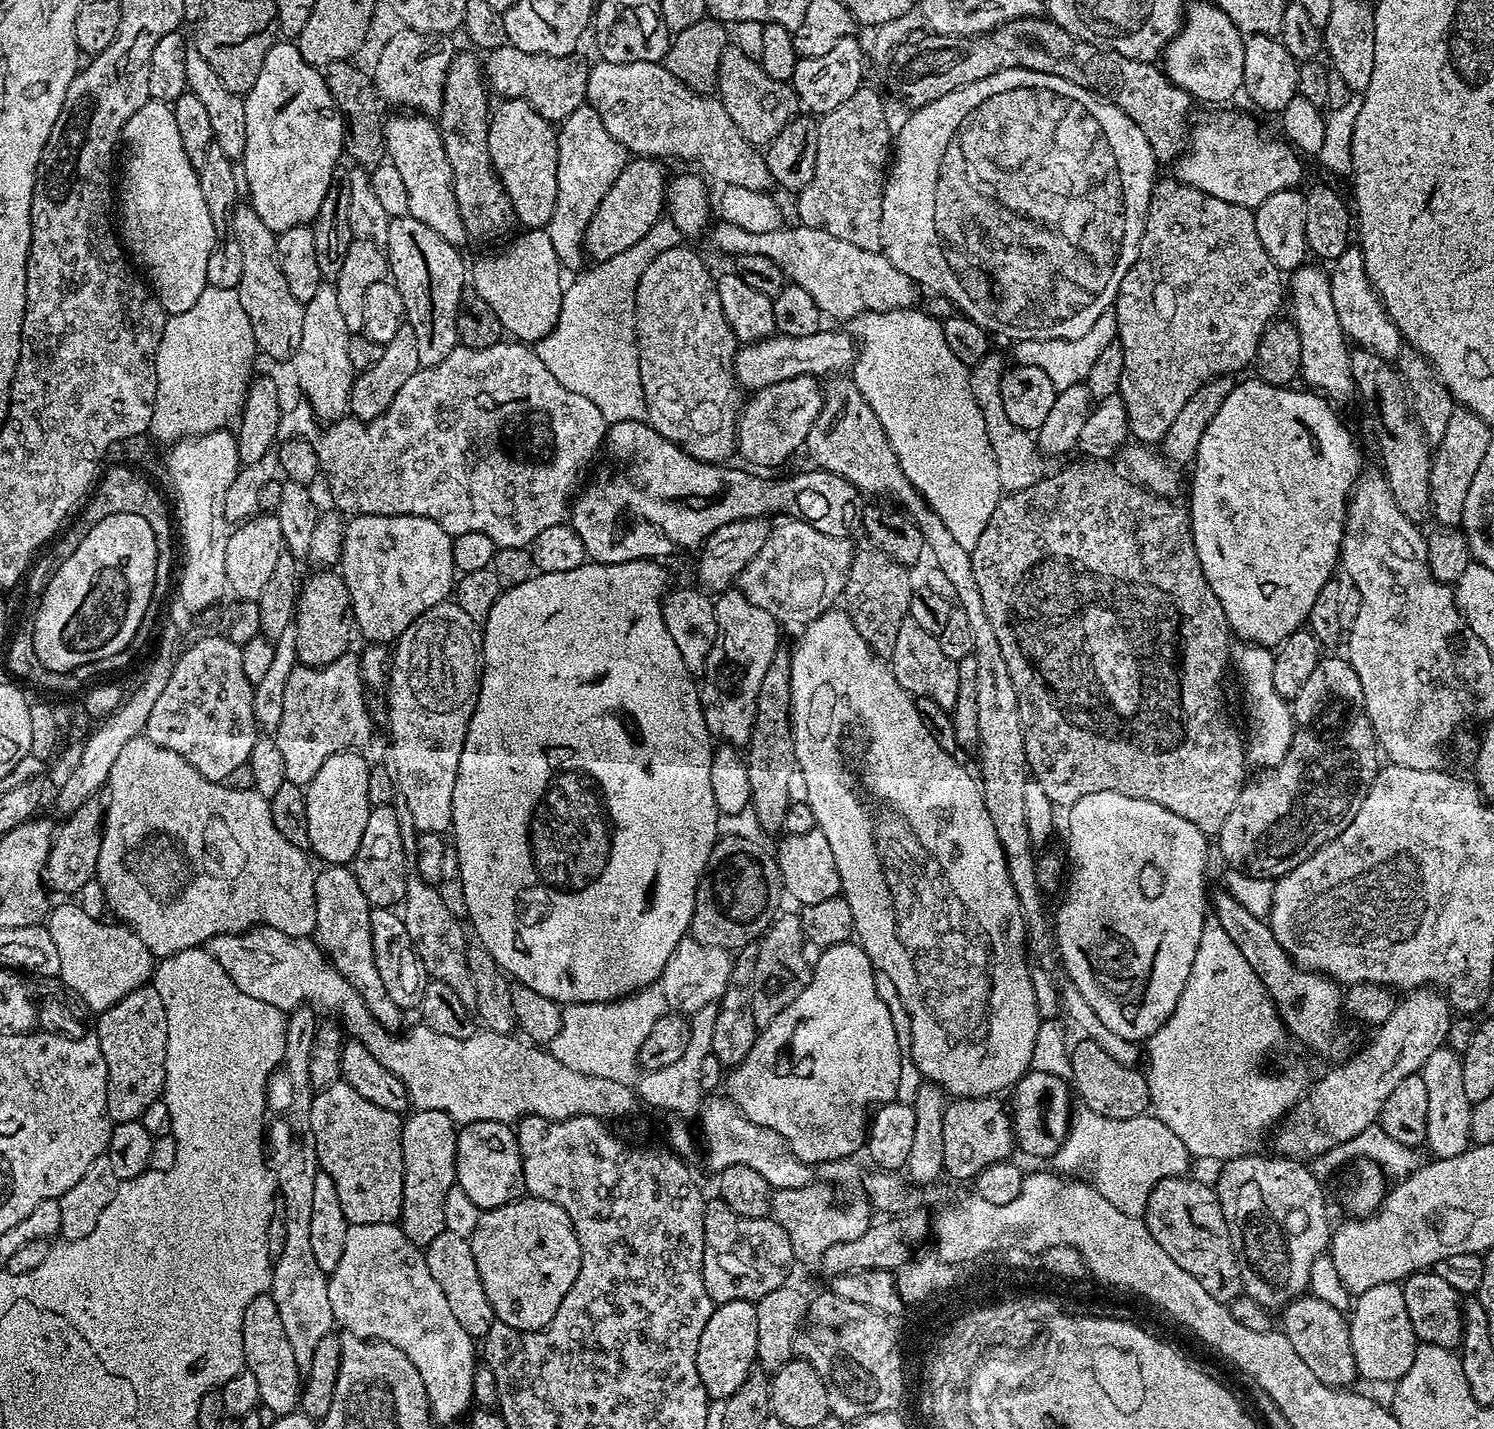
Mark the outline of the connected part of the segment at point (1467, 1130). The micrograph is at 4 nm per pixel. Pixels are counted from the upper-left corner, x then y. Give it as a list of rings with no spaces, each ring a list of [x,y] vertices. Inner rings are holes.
[[[1443,1047],[1434,1050],[1430,1058],[1419,1070],[1422,1082],[1426,1082],[1426,1095],[1429,1108],[1426,1110],[1426,1138],[1424,1144],[1432,1151],[1435,1159],[1454,1158],[1454,1154],[1462,1154],[1470,1146],[1472,1140],[1472,1109],[1474,1105],[1466,1098],[1466,1090],[1462,1087],[1461,1053],[1453,1048]]]

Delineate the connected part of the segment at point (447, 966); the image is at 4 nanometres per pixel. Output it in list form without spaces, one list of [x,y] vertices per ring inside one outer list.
[[[415,870],[408,874],[408,889],[402,901],[402,915],[406,930],[410,933],[410,942],[414,942],[414,950],[429,977],[449,984],[469,1010],[475,1009],[476,990],[472,986],[471,972],[468,969],[470,953],[464,928],[460,925],[463,924],[461,917],[450,914],[450,910],[442,902],[439,887],[426,883]]]

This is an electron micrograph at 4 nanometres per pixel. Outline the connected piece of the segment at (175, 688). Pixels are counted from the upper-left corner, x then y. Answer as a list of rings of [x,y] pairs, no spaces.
[[[219,634],[204,636],[177,655],[172,665],[170,682],[166,682],[166,690],[162,690],[154,710],[150,710],[143,735],[159,748],[177,752],[206,779],[222,782],[233,769],[248,763],[250,750],[254,750],[254,742],[258,738],[253,687],[250,678],[246,678],[246,670],[242,670],[240,645]]]

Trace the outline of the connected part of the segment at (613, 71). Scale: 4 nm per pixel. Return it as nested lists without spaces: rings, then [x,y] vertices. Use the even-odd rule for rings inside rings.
[[[600,60],[588,69],[587,103],[602,118],[602,126],[606,126],[610,138],[617,140],[629,153],[640,158],[665,158],[677,156],[680,160],[689,160],[709,181],[717,180],[720,186],[733,188],[742,186],[750,190],[768,192],[774,181],[764,161],[764,152],[757,145],[751,144],[730,122],[730,114],[726,114],[726,106],[715,95],[701,94],[690,90],[681,80],[674,78],[663,63],[630,62],[615,64]]]

